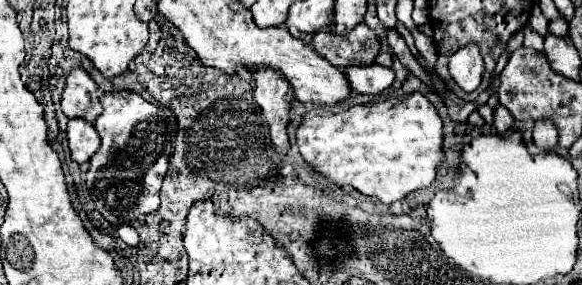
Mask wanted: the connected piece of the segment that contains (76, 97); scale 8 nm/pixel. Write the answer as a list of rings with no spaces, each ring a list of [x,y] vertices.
[[[80,67],[72,69],[66,87],[62,93],[62,111],[68,119],[86,119],[94,123],[96,117],[102,113],[102,105],[98,99],[98,85],[94,79]]]

